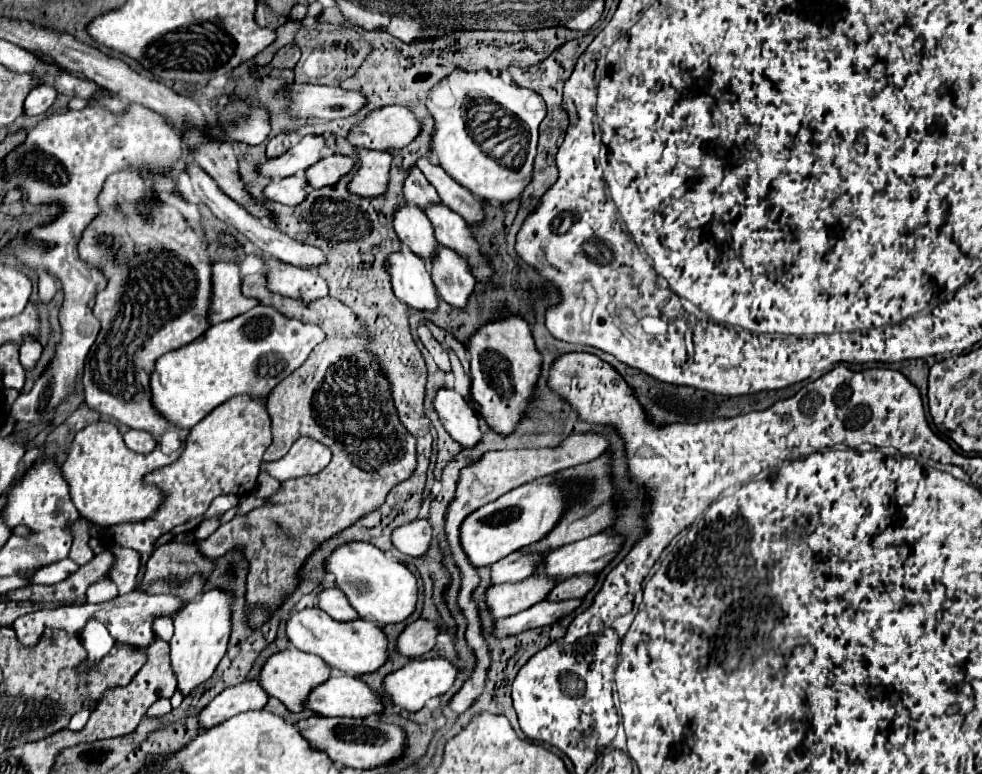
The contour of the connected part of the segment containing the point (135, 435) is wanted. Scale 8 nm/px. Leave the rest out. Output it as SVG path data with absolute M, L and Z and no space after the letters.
M128 430L124 434L124 442L130 450L142 452L142 454L148 454L156 448L156 438L144 430Z

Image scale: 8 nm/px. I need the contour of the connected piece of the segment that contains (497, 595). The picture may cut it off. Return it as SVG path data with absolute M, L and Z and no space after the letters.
M530 576L516 584L490 586L484 594L490 616L494 620L500 620L518 614L536 602L542 602L546 598L546 592L550 592L550 584L556 584L556 580L534 580L534 576Z

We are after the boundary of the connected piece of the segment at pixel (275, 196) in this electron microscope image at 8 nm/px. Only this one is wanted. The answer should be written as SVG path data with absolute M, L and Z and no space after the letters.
M294 174L282 180L272 180L266 188L264 188L264 196L272 202L280 202L280 204L300 204L306 198L306 178L302 174Z

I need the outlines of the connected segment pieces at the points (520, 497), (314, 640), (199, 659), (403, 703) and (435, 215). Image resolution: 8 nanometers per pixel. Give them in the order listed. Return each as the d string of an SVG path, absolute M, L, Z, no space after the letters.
M554 476L536 478L524 486L506 492L498 500L470 512L460 524L460 544L472 566L490 566L536 540L540 540L560 520L566 508L566 492L554 482Z
M304 608L290 614L290 618L286 620L286 636L298 650L320 656L330 668L344 670L350 676L378 670L388 656L388 642L380 626L362 618L338 622L320 608Z
M214 588L204 592L198 600L186 604L174 618L176 632L170 640L172 664L178 676L178 688L184 692L184 696L198 684L206 682L216 670L222 656L226 654L232 630L232 606L234 606L234 592L226 588Z
M428 658L428 660L412 660L404 668L388 674L382 682L382 694L394 704L400 706L406 712L420 710L430 698L436 698L444 694L456 678L456 666L450 664L444 658Z
M428 204L424 214L428 216L428 220L434 226L434 234L436 240L442 246L454 248L460 256L468 256L468 264L474 272L476 280L486 282L492 274L488 262L482 256L482 250L478 246L478 242L474 240L472 232L466 226L466 220L462 220L462 216L458 216L454 210L450 210L446 204Z

